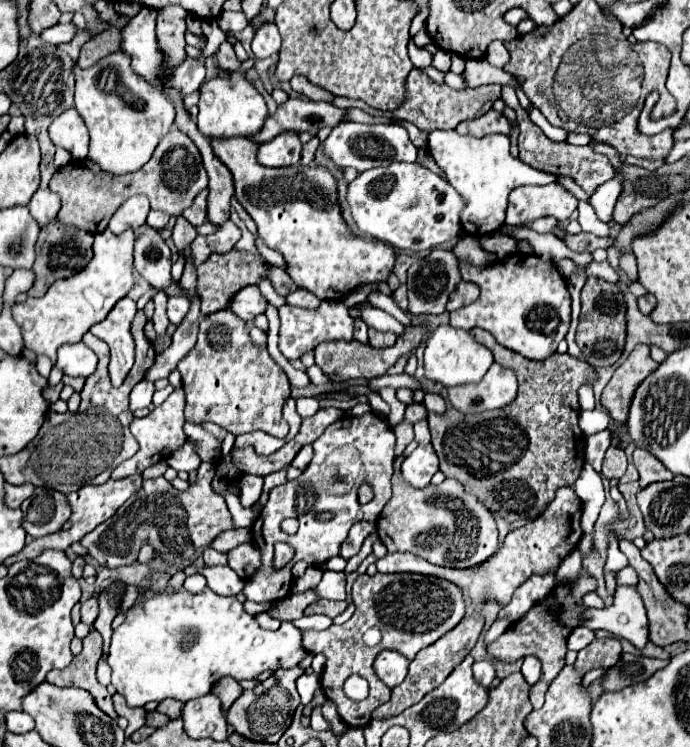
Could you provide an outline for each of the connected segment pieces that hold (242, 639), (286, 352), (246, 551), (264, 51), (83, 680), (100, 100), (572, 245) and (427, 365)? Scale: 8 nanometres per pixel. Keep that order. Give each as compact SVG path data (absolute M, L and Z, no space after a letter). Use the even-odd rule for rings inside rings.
M154 575L152 581L144 581L144 585L152 587L158 593L144 603L136 603L128 611L126 621L118 629L114 629L112 635L110 653L108 653L108 665L112 669L112 685L120 695L126 697L126 703L130 707L142 707L148 701L162 701L166 697L178 701L196 699L206 695L220 677L230 675L236 681L256 679L264 671L276 671L280 667L292 669L304 657L310 655L310 651L302 647L300 629L296 629L290 621L286 621L278 631L268 631L262 629L254 621L254 617L244 611L242 603L236 597L222 597L210 589L192 595L184 587L174 595L166 595L162 591L164 583L168 583L168 577L164 575Z
M320 301L318 309L304 309L288 303L280 307L280 351L286 359L300 359L302 353L330 339L352 339L352 317L342 301Z
M242 543L236 549L228 551L228 565L242 577L250 579L260 567L260 551L254 543Z
M264 21L252 41L252 51L258 59L266 59L280 49L280 33L272 21Z
M92 627L90 633L84 637L84 649L78 653L72 663L64 669L54 669L46 675L48 683L54 683L58 687L82 687L88 689L96 703L108 713L110 717L116 719L116 711L112 707L112 697L108 695L106 687L96 681L96 665L102 657L102 637L100 633Z
M112 53L98 61L90 69L76 69L76 109L86 121L86 127L90 131L90 153L88 159L98 163L106 173L122 175L130 171L138 171L150 157L160 139L170 131L174 123L174 105L144 77L132 71L130 59L124 53Z
M566 233L566 235L564 235L564 243L566 243L568 249L572 249L572 251L576 251L576 253L584 253L584 251L592 253L592 251L596 251L598 247L608 249L608 247L612 245L612 239L610 239L610 237L596 237L596 235L592 235L592 233L578 233L578 235Z
M440 325L432 331L432 335L426 341L426 351L424 351L424 375L430 381L442 383L444 387L454 387L462 383L476 383L480 381L490 365L494 363L494 357L488 347L480 345L474 341L474 337L464 331L456 329L450 325Z

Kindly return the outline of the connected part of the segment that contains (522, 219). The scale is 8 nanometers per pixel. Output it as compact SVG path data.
M548 183L540 187L518 187L510 193L506 223L522 225L546 215L564 221L572 215L576 205L576 197L558 183Z

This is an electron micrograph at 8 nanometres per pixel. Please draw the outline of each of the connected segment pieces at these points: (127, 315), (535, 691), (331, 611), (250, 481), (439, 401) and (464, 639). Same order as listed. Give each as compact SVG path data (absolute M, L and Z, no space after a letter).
M122 297L108 317L90 327L90 333L104 339L110 345L112 359L110 359L110 377L114 385L120 385L128 371L134 365L134 349L136 343L132 341L130 325L136 315L136 303L130 297Z
M582 571L578 581L552 589L552 593L542 603L532 607L526 617L522 617L514 625L510 625L494 643L488 645L490 657L504 663L515 662L526 657L526 655L534 655L534 657L538 657L542 661L541 677L535 685L531 686L529 692L529 699L532 701L533 709L540 709L544 705L548 685L552 683L552 679L564 667L564 655L568 651L566 649L566 637L570 635L570 631L574 627L578 627L580 615L584 611L582 595L588 593L588 591L594 591L594 589L596 589L596 581L586 571Z
M318 599L318 601L314 601L312 605L308 605L306 607L306 611L304 611L304 615L314 615L314 613L324 613L324 615L328 615L328 617L336 617L338 613L342 613L346 609L346 601L332 601L332 599Z
M243 475L239 481L241 505L245 508L255 504L262 493L264 478L255 475Z
M428 393L424 397L424 407L430 411L430 413L438 413L442 415L446 411L446 401L440 397L440 395L434 395L434 393Z
M474 615L474 617L470 617L470 619L460 621L460 625L456 625L456 629L452 629L452 633L440 637L440 641L436 641L436 645L424 647L424 649L416 655L416 659L410 663L410 669L408 669L406 679L404 679L398 687L392 689L390 701L384 703L384 705L380 705L380 707L372 713L372 717L374 717L374 719L390 719L390 717L394 717L394 715L400 715L402 709L412 707L412 705L418 703L428 691L432 691L434 687L438 687L438 685L450 675L450 671L452 671L458 663L462 663L464 655L468 655L468 651L474 647L474 643L478 641L478 637L480 637L480 633L482 633L482 627L484 627L484 621L482 621L478 615Z

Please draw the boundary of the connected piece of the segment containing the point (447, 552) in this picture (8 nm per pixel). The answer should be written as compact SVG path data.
M394 473L392 499L380 513L378 533L388 553L410 551L434 565L458 569L486 561L498 547L496 519L454 479L444 479L436 487L414 489L400 473Z

